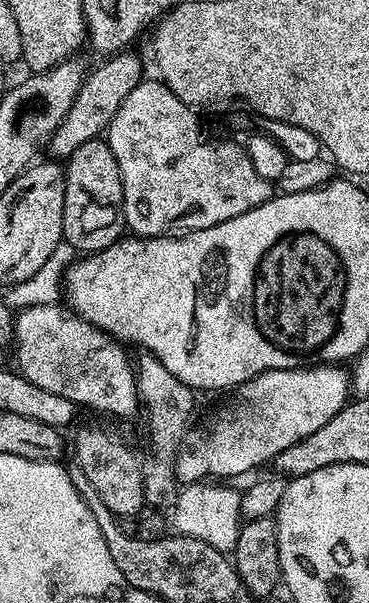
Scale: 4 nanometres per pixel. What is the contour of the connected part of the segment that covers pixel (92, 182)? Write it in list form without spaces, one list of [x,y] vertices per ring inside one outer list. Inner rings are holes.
[[[103,138],[86,141],[76,149],[66,160],[65,193],[64,193],[64,217],[62,218],[62,238],[75,249],[75,252],[93,254],[102,251],[112,244],[124,231],[122,218],[123,183],[120,181],[120,169],[113,156],[110,144]]]

